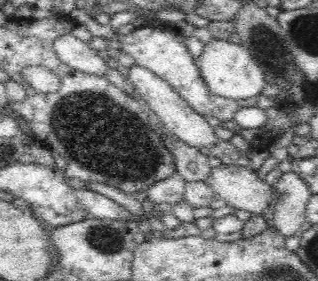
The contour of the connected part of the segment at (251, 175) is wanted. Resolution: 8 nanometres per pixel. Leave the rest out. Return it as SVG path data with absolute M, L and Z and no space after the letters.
M234 163L211 168L204 182L227 206L251 212L253 216L265 212L273 200L271 187L265 180L260 180L250 168Z

